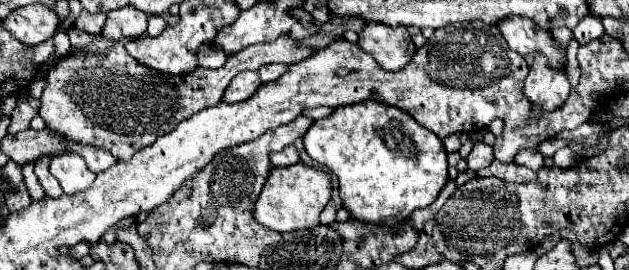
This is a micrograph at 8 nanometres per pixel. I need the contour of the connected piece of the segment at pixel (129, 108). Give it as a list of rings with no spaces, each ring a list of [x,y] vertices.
[[[281,35],[273,43],[257,43],[245,47],[237,55],[229,55],[227,63],[219,69],[197,67],[191,73],[165,75],[143,67],[131,59],[121,43],[115,43],[105,51],[105,59],[99,51],[81,51],[81,55],[71,53],[59,59],[45,77],[47,85],[41,95],[39,115],[51,131],[69,141],[107,149],[119,161],[127,161],[135,151],[151,145],[159,135],[173,131],[183,119],[217,105],[237,73],[245,69],[257,71],[269,63],[291,65],[309,55],[313,55],[313,49],[303,47],[289,35]]]

